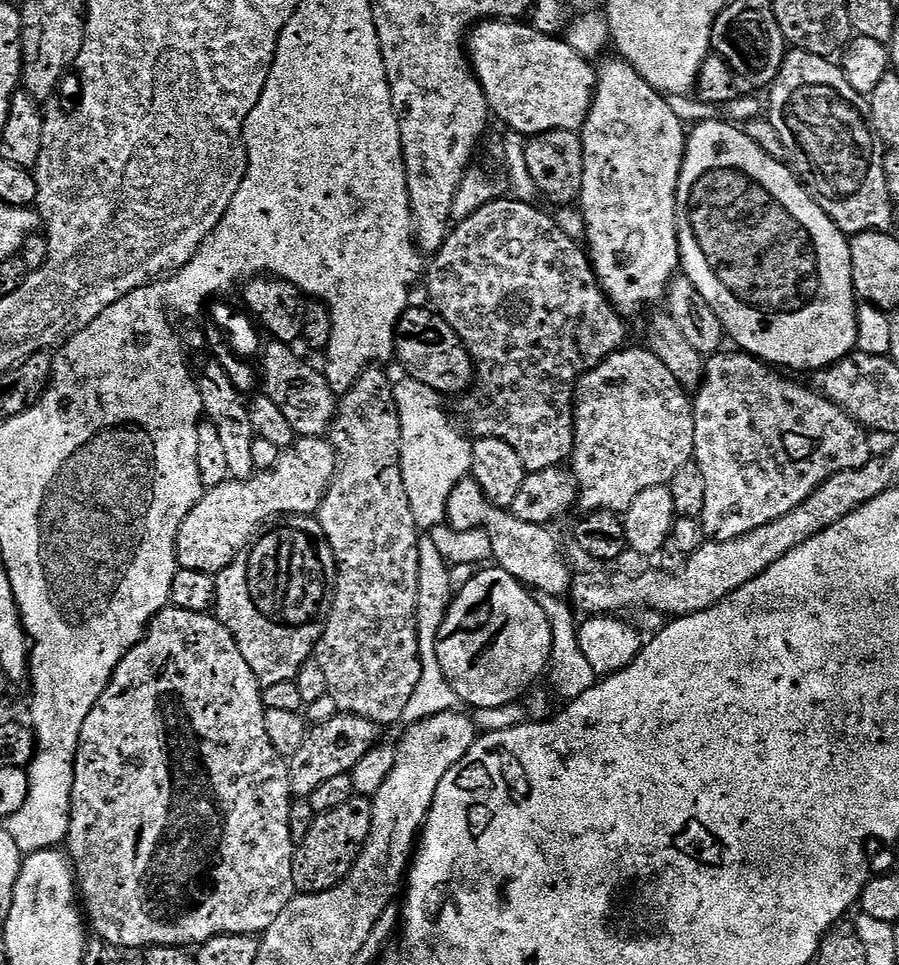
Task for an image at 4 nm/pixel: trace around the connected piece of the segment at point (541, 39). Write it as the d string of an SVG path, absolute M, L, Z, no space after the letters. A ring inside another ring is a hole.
M481 22L471 29L466 44L472 71L488 99L491 115L501 120L511 131L525 138L541 136L543 132L580 132L592 100L596 97L595 67L591 68L589 57L578 54L568 45L567 39L557 38L547 32L539 32L524 22Z

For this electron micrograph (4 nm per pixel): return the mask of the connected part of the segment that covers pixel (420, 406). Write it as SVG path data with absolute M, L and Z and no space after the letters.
M411 378L396 380L392 393L394 402L398 406L400 419L400 469L402 482L406 486L406 498L410 502L410 510L414 514L417 529L431 530L445 523L447 514L447 500L454 490L472 470L472 445L471 439L467 440L458 429L452 425L450 417L444 413L445 401L439 392L426 386L426 382L418 382Z

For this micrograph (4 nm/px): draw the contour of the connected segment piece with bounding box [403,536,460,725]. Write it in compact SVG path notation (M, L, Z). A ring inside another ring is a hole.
M428 536L421 537L419 542L419 576L418 576L418 610L416 611L416 629L419 638L419 660L422 662L422 675L418 680L417 689L403 711L403 721L409 725L432 717L434 714L453 711L460 702L459 696L450 686L449 680L442 673L438 663L436 638L448 605L454 594L450 578L450 566L440 556L434 541Z

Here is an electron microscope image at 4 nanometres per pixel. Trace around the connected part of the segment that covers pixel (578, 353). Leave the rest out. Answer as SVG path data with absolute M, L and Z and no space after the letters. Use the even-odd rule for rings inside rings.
M497 198L492 203L482 206L474 214L470 214L465 221L457 223L449 231L444 239L444 244L431 257L430 263L426 268L426 280L428 276L428 296L432 299L430 308L435 315L440 316L454 329L458 338L462 338L464 349L472 355L472 363L478 373L478 388L480 392L472 390L459 401L460 412L464 415L464 420L477 433L477 437L489 436L495 440L506 442L522 458L522 466L525 473L546 470L547 468L559 468L571 457L572 447L576 441L576 431L574 430L574 393L580 377L589 372L591 368L597 368L601 362L612 352L619 352L625 347L624 324L625 317L613 308L607 296L600 289L600 281L596 278L596 272L592 269L592 261L588 259L587 251L577 241L570 239L567 234L560 229L551 215L547 216L542 209L536 208L535 203L515 200L513 198ZM507 300L521 300L524 303L524 313L515 320L512 316L503 316L500 307Z

